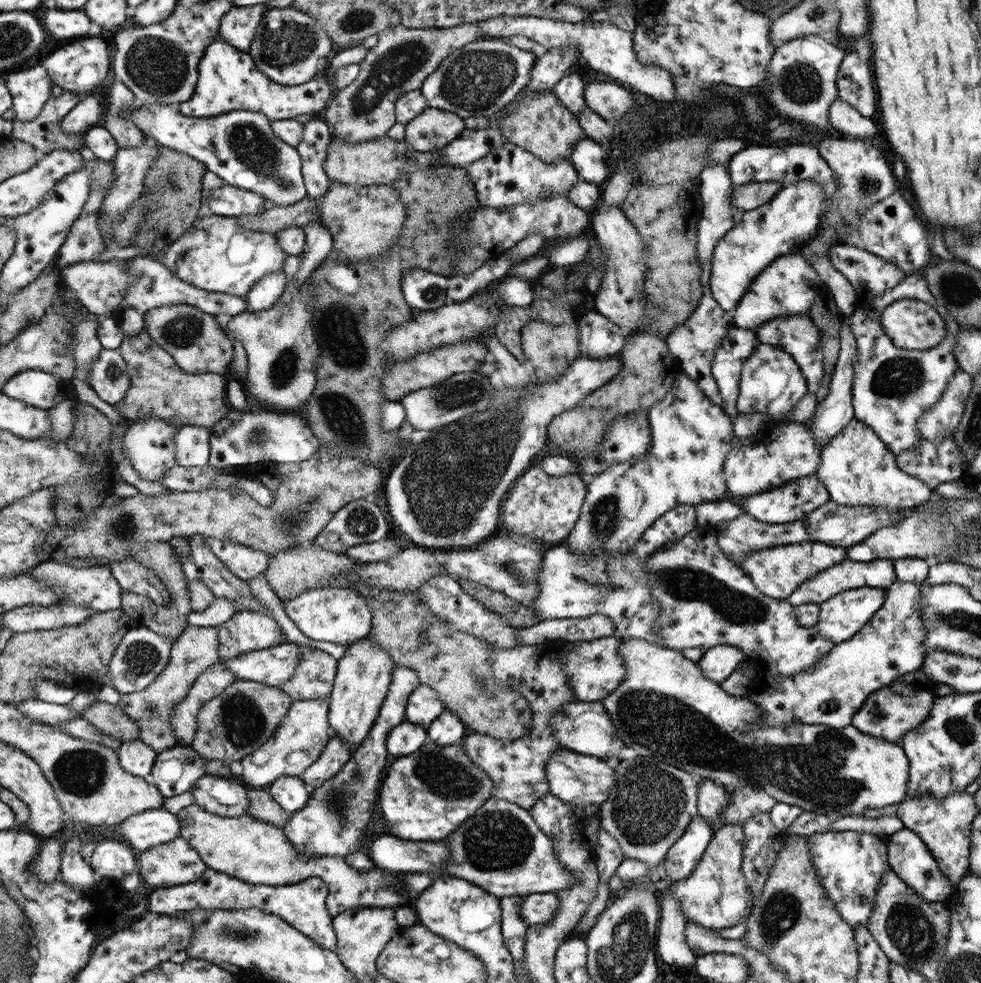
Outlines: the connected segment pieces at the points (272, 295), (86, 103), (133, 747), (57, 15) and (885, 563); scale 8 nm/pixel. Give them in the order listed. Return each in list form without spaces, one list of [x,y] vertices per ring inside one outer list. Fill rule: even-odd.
[[[284,270],[273,272],[257,282],[251,291],[245,296],[247,300],[246,311],[258,312],[269,309],[281,298],[290,276]]]
[[[92,94],[81,97],[79,103],[60,123],[60,130],[64,134],[85,133],[90,128],[101,124],[101,115],[106,110],[104,104]]]
[[[134,738],[123,742],[116,751],[119,753],[120,763],[128,772],[134,776],[150,776],[157,759],[157,752],[153,748]]]
[[[48,9],[42,16],[44,26],[54,38],[84,38],[90,32],[91,17],[86,16],[82,10],[56,10]]]
[[[846,558],[841,563],[832,565],[830,568],[819,572],[816,576],[804,582],[787,601],[790,602],[792,606],[799,606],[807,603],[819,606],[822,602],[833,598],[836,594],[840,594],[840,592],[864,587],[886,590],[888,586],[896,580],[895,568],[891,560],[880,559],[870,562],[860,562]]]

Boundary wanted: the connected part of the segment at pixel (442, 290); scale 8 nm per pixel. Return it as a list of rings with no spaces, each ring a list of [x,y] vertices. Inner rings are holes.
[[[415,268],[405,271],[404,298],[414,310],[434,310],[448,304],[447,283],[449,277]]]

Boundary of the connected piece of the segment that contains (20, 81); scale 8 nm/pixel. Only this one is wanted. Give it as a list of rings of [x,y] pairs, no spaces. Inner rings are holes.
[[[35,65],[7,72],[2,82],[12,95],[16,119],[22,122],[36,120],[52,96],[51,88],[54,84],[47,69]]]

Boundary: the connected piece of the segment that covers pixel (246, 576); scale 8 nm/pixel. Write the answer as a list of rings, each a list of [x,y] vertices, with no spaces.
[[[203,536],[203,539],[226,568],[242,580],[252,580],[267,569],[270,556],[265,552],[210,536]]]

